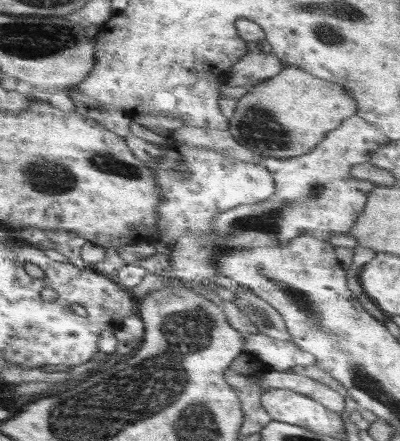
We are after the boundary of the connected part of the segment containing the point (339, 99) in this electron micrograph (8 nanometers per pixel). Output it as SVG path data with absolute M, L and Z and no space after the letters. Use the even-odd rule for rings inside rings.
M285 66L279 74L272 76L248 88L240 99L229 118L228 130L237 140L237 144L250 148L261 156L273 156L277 159L293 158L304 155L315 148L324 138L337 128L343 120L357 113L357 102L349 98L345 88L313 76L310 72L299 67Z

